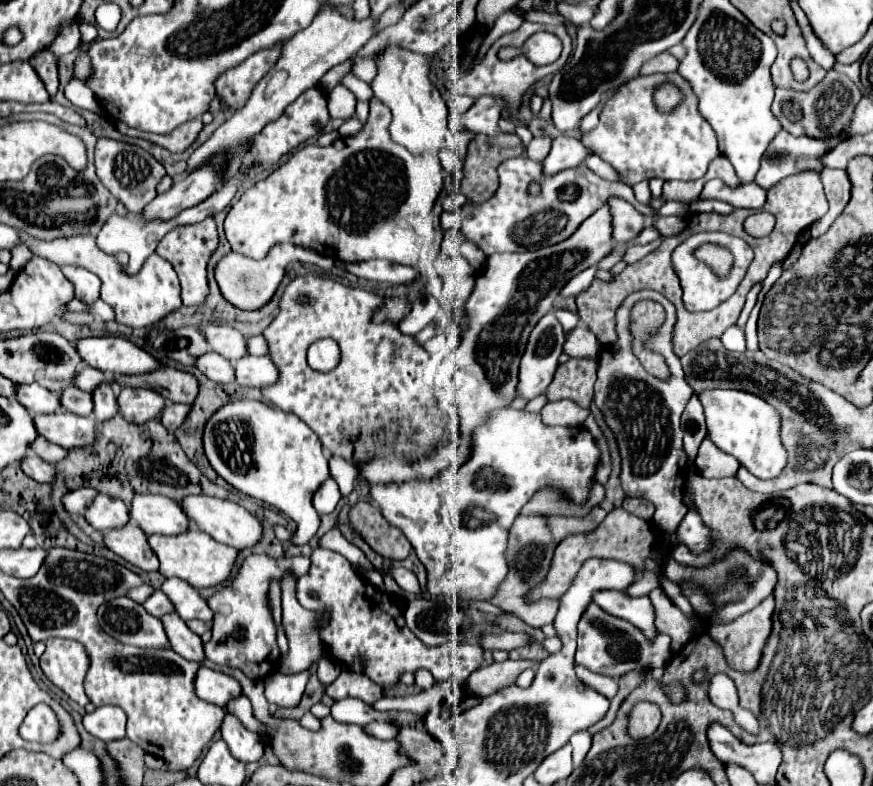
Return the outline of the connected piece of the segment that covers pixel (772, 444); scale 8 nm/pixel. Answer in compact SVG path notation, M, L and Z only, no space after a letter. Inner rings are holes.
M704 390L698 394L706 412L708 438L734 456L756 478L778 478L788 464L788 452L780 440L780 412L764 398L744 390Z

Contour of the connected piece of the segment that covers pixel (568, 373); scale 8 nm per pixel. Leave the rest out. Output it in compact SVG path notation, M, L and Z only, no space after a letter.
M570 358L568 362L558 366L554 380L546 390L548 400L552 402L552 400L570 398L582 408L588 408L594 396L596 364L592 360L576 360L576 358Z

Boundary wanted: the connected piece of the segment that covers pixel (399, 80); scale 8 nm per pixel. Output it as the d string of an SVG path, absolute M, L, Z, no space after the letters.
M388 48L376 58L378 74L370 84L374 96L392 112L392 140L412 154L438 154L442 148L446 148L444 132L448 128L448 106L430 80L422 76L422 72L428 72L428 62L428 56L402 48Z

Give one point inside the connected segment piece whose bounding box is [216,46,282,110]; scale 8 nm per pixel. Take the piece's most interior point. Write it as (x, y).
(233, 87)

